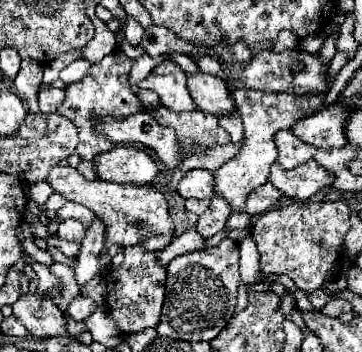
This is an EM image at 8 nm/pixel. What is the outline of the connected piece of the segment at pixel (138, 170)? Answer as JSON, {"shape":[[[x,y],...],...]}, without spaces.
{"shape":[[[118,145],[94,157],[96,177],[110,183],[138,183],[146,185],[158,175],[154,159],[132,145]]]}

